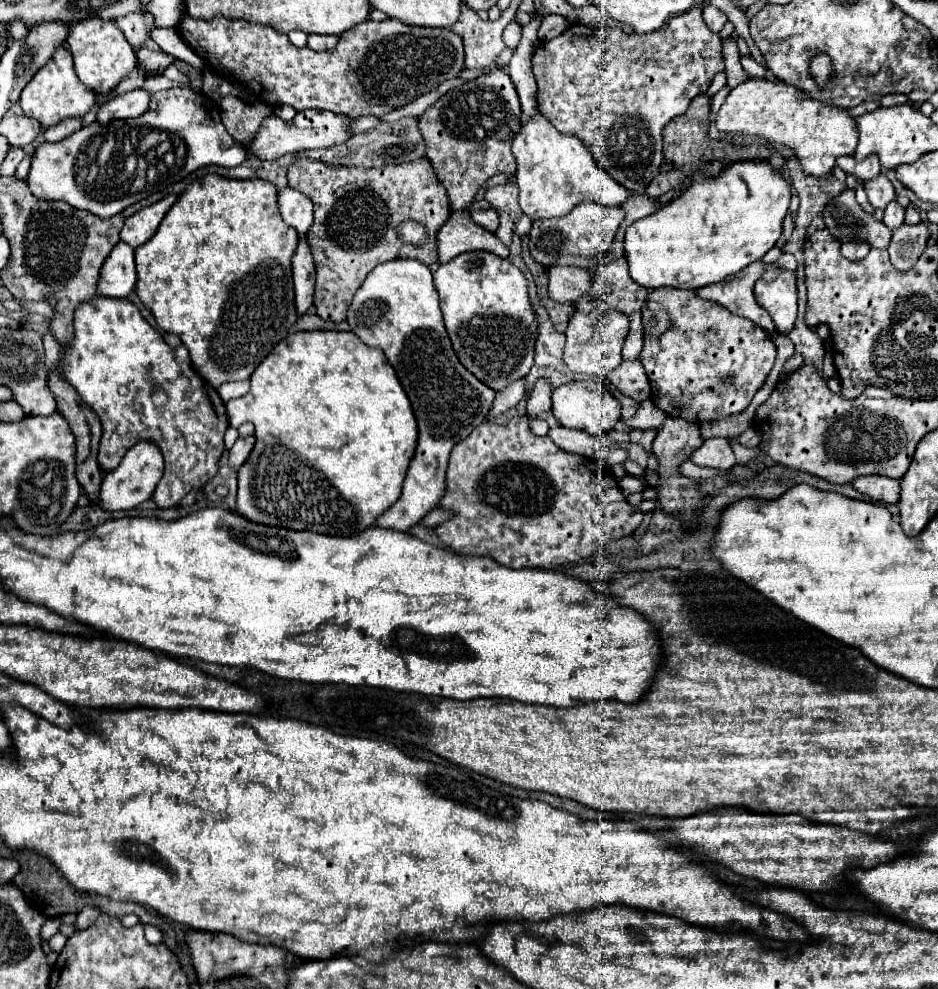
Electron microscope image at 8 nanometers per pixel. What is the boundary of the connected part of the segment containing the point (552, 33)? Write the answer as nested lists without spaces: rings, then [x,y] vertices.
[[[546,16],[540,24],[540,30],[538,30],[538,38],[540,40],[552,40],[556,36],[560,36],[566,28],[570,26],[570,22],[564,18],[564,16]]]

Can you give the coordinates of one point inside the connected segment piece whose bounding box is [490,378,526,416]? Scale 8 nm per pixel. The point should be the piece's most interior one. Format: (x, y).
(510, 397)

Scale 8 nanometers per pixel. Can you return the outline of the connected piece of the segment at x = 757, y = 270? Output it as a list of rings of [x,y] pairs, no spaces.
[[[758,260],[756,264],[750,264],[744,268],[744,272],[736,272],[736,276],[728,276],[728,280],[722,280],[720,284],[710,284],[708,288],[700,288],[698,294],[722,304],[732,314],[744,316],[756,324],[760,324],[768,334],[772,334],[776,328],[772,324],[772,318],[764,308],[758,306],[754,300],[754,284],[760,280],[760,276],[766,272],[770,264]]]

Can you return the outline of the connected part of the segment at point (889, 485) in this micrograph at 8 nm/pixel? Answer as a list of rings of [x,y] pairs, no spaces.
[[[860,476],[852,482],[852,486],[858,492],[870,496],[874,502],[896,504],[900,498],[900,482],[886,476]]]

